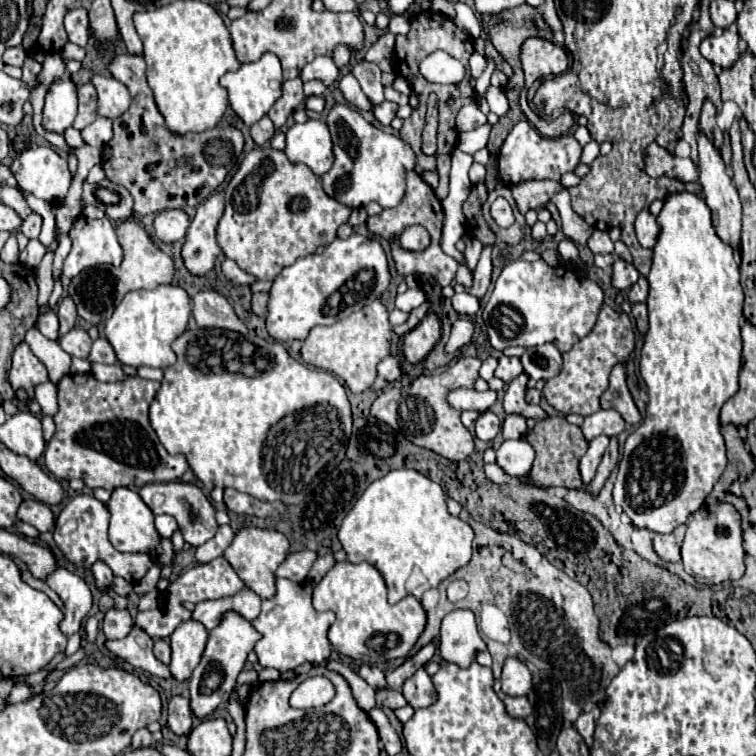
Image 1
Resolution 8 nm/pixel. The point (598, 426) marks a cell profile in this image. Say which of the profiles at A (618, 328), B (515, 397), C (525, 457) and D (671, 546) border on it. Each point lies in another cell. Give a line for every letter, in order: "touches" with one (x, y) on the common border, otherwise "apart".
A: touches (592, 412)
B: apart
C: apart
D: apart

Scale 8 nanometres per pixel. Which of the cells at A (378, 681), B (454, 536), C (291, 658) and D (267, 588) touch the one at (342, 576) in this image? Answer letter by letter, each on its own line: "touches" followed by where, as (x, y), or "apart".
A: touches (369, 663)
B: touches (384, 581)
C: touches (323, 611)
D: apart

